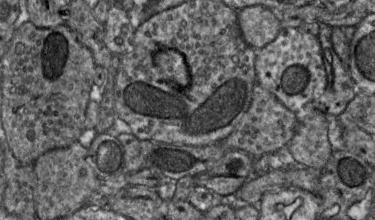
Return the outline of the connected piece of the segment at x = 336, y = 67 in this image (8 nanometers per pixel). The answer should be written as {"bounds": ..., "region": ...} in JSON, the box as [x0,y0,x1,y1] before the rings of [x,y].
{"bounds":[311,24,358,117],"region":[[[320,24],[317,38],[322,49],[322,58],[327,77],[324,92],[311,102],[311,106],[328,116],[338,117],[344,112],[350,101],[358,93],[347,66],[344,65],[333,50],[331,35],[333,28]]]}

